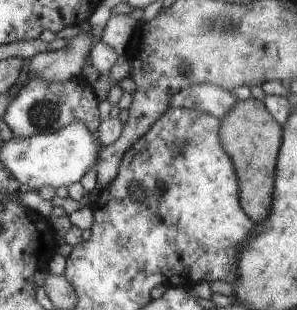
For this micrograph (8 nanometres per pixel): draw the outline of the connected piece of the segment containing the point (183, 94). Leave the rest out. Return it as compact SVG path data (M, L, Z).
M204 82L177 91L169 99L169 108L186 108L221 118L235 101L229 90Z

